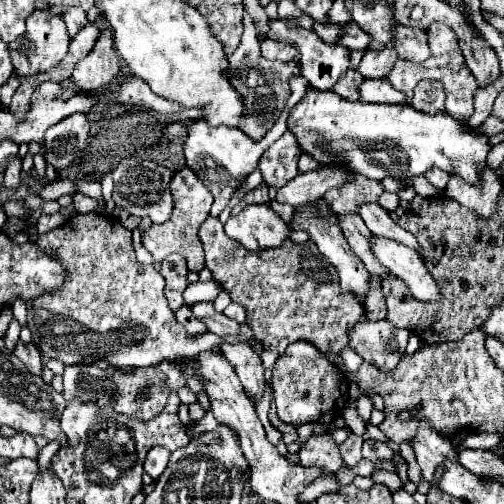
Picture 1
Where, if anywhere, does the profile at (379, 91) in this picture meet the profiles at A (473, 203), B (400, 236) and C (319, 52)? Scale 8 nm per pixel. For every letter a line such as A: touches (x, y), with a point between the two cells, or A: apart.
A: apart
B: apart
C: apart

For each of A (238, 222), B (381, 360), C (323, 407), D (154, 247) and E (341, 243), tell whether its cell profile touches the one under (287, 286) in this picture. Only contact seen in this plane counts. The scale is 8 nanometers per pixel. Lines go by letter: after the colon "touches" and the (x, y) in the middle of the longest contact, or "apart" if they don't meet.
A: touches (247, 247)
B: touches (351, 330)
C: touches (304, 342)
D: touches (201, 241)
E: touches (336, 272)

